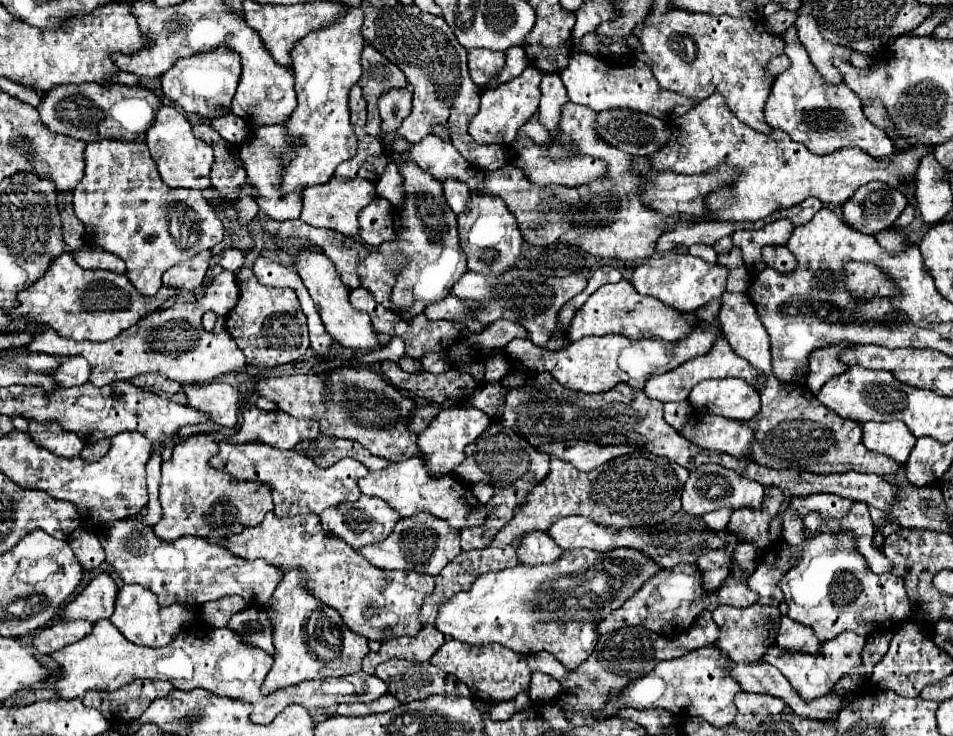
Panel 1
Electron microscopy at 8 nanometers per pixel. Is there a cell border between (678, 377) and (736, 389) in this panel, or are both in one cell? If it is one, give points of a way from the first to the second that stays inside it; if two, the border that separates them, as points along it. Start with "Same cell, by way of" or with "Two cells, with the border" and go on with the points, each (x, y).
Two cells, with the border (687, 400), (691, 390), (697, 384), (710, 379), (740, 378), (757, 388)

